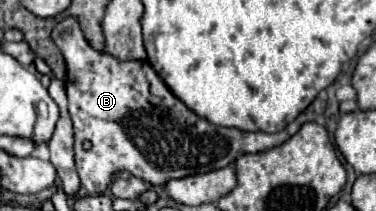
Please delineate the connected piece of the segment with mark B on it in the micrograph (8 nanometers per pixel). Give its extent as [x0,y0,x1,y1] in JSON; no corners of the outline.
[52,16,326,194]

